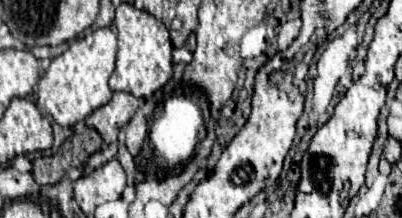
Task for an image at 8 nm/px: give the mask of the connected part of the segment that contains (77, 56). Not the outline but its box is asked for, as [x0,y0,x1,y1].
[37,28,117,126]

